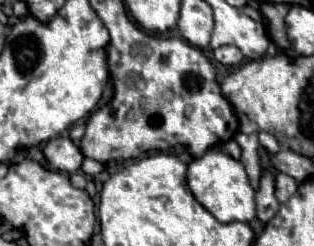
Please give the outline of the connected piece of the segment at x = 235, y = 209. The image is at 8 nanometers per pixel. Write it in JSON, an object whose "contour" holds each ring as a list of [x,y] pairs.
{"contour":[[[220,148],[206,152],[200,158],[194,158],[186,170],[186,184],[194,198],[220,222],[250,222],[256,218],[254,190],[246,176],[242,162],[230,158]]]}

